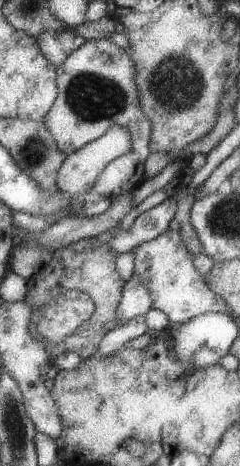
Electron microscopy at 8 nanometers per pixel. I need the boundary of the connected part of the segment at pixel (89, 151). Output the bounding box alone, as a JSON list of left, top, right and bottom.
[56,124,132,196]

